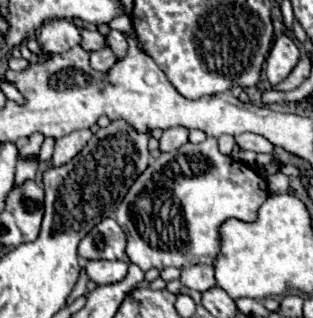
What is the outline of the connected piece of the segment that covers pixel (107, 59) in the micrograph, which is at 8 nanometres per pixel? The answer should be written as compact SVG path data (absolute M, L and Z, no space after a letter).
M109 47L90 54L90 65L101 72L108 71L116 61L117 57Z

